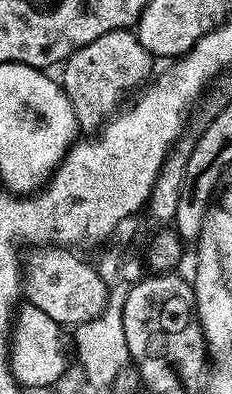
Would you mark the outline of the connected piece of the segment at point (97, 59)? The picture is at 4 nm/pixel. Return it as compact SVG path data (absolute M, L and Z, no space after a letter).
M122 28L102 34L102 38L94 38L90 46L74 50L62 65L62 83L64 93L70 98L70 106L74 106L79 131L84 134L99 132L133 93L153 79L152 64L154 57L142 42L138 42L135 31Z

